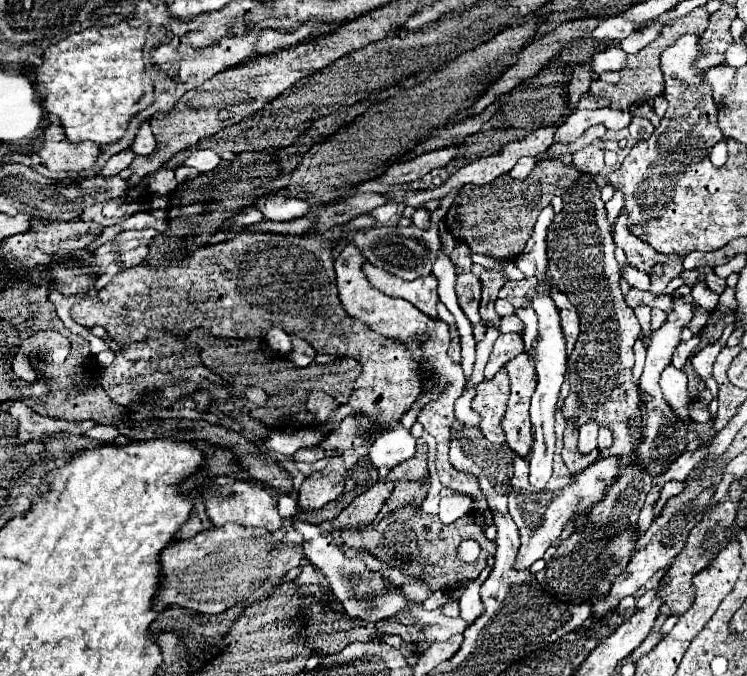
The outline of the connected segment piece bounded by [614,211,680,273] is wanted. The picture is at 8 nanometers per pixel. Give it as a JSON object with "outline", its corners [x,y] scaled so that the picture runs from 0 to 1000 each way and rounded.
{"outline":[[[833,312],[830,321],[827,321],[827,327],[825,327],[825,333],[822,333],[822,357],[825,357],[827,365],[835,368],[841,386],[843,386],[854,401],[870,404],[878,389],[900,392],[910,385],[910,379],[908,377],[878,374],[867,359],[862,359],[859,354],[849,351],[849,348],[841,342],[838,327],[841,327],[841,321],[838,321],[835,312]]]}

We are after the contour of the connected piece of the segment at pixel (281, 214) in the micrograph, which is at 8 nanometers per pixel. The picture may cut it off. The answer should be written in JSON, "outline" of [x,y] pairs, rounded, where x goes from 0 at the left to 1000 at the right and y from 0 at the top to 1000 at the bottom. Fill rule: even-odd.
{"outline":[[[359,288],[351,294],[340,294],[340,306],[348,309],[353,324],[361,327],[391,327],[407,321],[415,312],[410,297],[394,291],[378,291],[378,288]]]}

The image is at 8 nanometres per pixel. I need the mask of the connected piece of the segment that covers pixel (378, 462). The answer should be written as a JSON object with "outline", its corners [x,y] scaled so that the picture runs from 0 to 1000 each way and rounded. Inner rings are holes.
{"outline":[[[530,629],[519,638],[511,638],[493,661],[493,673],[498,685],[511,697],[527,694],[533,685],[549,679],[554,673],[557,649],[552,646],[549,635]]]}

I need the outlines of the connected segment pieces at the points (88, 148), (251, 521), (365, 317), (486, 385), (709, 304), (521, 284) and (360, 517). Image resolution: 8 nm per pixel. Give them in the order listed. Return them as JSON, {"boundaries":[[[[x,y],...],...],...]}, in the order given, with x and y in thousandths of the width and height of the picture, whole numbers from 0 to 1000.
{"boundaries":[[[[78,179],[67,182],[59,203],[59,217],[51,223],[56,241],[67,253],[99,253],[112,256],[129,244],[134,214],[129,212],[94,212]]],[[[289,706],[270,720],[270,735],[276,741],[276,759],[289,780],[300,774],[356,780],[359,786],[372,786],[378,780],[378,765],[372,762],[372,744],[351,717],[321,712],[313,706]]],[[[463,362],[461,371],[450,380],[447,395],[450,395],[455,445],[458,445],[461,457],[466,460],[466,466],[474,466],[474,472],[485,472],[487,478],[493,478],[493,484],[498,484],[498,490],[503,490],[509,496],[535,499],[541,504],[541,513],[546,513],[546,519],[552,519],[557,525],[557,534],[565,540],[565,546],[562,546],[565,549],[562,552],[565,555],[565,572],[576,572],[576,570],[592,570],[594,572],[586,593],[578,593],[578,596],[573,596],[570,602],[562,605],[557,623],[565,626],[568,638],[573,638],[576,643],[584,646],[584,655],[586,655],[584,688],[586,688],[586,706],[589,706],[592,717],[602,720],[613,729],[632,732],[635,735],[635,741],[632,741],[635,753],[651,753],[653,747],[648,744],[648,738],[643,732],[643,720],[637,714],[637,706],[621,703],[618,697],[610,697],[600,682],[600,664],[602,664],[602,646],[605,646],[602,632],[605,632],[605,620],[608,620],[608,593],[621,578],[621,567],[624,567],[616,537],[610,537],[600,528],[600,507],[602,507],[600,481],[594,475],[576,472],[573,466],[560,460],[552,448],[533,442],[533,439],[519,439],[519,436],[509,433],[503,425],[498,425],[485,401],[485,391],[489,386],[490,383],[479,371],[479,365],[471,365],[471,362]]],[[[672,543],[659,564],[645,564],[637,572],[637,587],[632,593],[632,605],[645,620],[643,626],[645,635],[651,632],[651,649],[664,658],[677,655],[677,643],[672,638],[672,617],[677,611],[680,584],[683,584],[683,561],[677,546]]],[[[932,419],[929,428],[926,428],[926,439],[929,439],[932,451],[942,454],[942,457],[950,460],[950,463],[953,463],[953,460],[959,457],[959,451],[961,451],[961,436],[959,436],[956,430],[950,430],[950,428],[945,425],[945,419]]],[[[718,410],[699,413],[699,416],[680,416],[667,433],[669,442],[683,445],[688,454],[699,454],[715,436],[718,436]]],[[[506,712],[490,729],[479,732],[442,777],[447,783],[471,783],[474,777],[493,777],[503,768],[506,756],[517,744],[527,723],[527,714]]]]}

